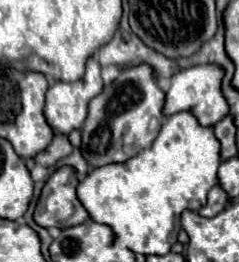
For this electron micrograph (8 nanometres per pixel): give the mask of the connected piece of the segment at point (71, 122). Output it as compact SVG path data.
M90 57L86 61L86 73L80 81L56 81L48 89L44 117L56 133L68 135L74 129L82 129L84 119L88 115L90 99L94 99L104 87L100 69L102 67L96 61L96 57Z

